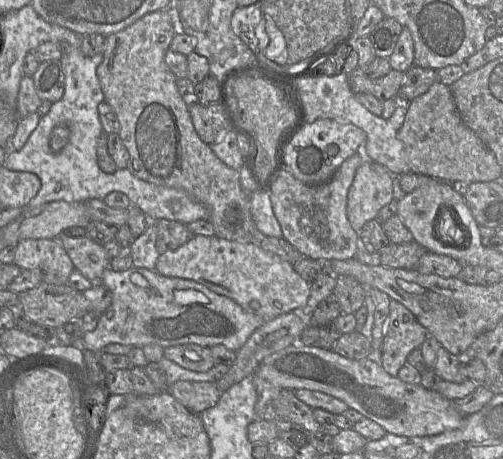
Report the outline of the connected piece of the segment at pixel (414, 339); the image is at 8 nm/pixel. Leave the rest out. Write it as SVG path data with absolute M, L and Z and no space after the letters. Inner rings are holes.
M391 299L389 318L379 353L379 362L391 376L406 365L408 355L420 348L428 335L414 314L397 300Z

